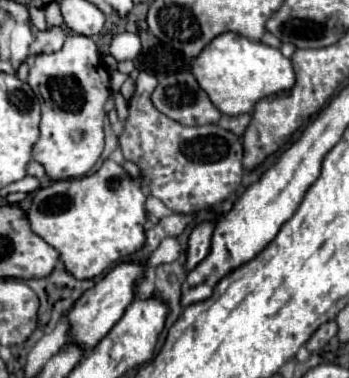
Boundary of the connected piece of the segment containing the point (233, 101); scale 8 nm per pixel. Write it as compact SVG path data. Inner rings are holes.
M222 33L214 37L192 61L192 75L208 93L214 107L218 107L218 111L224 115L252 113L256 101L280 91L288 91L294 85L290 59L286 59L278 49L260 41L250 41L238 33Z

